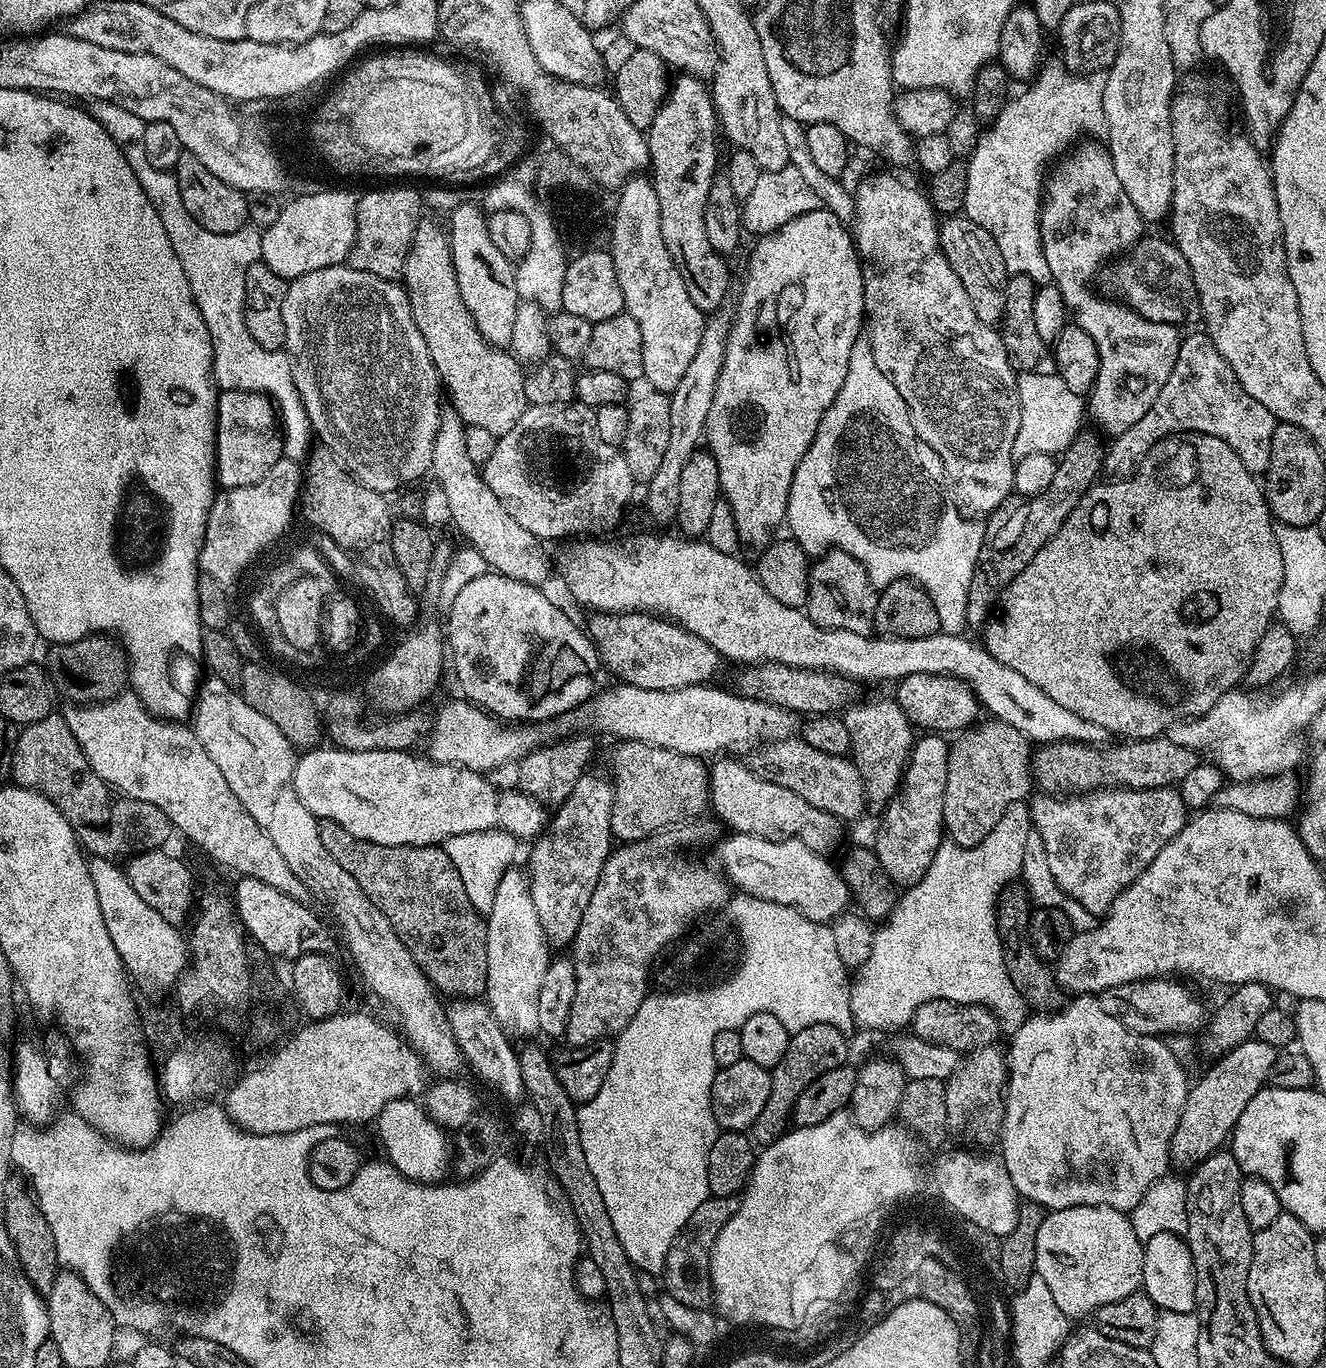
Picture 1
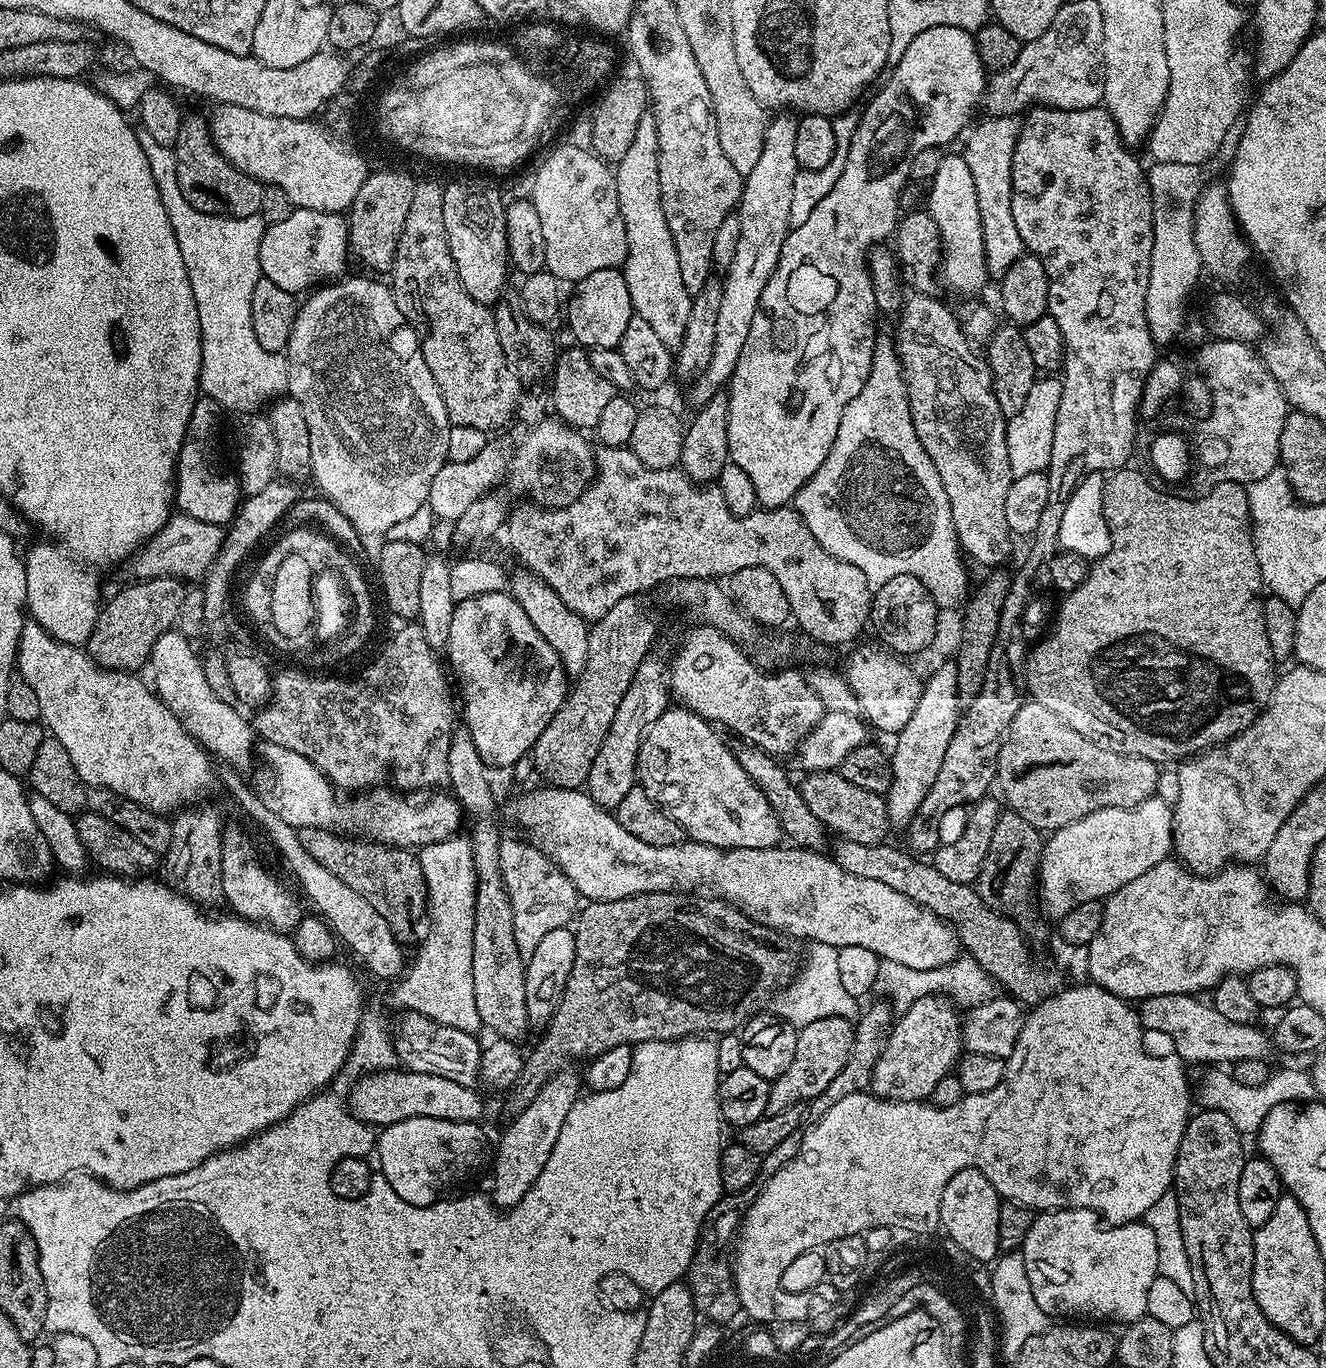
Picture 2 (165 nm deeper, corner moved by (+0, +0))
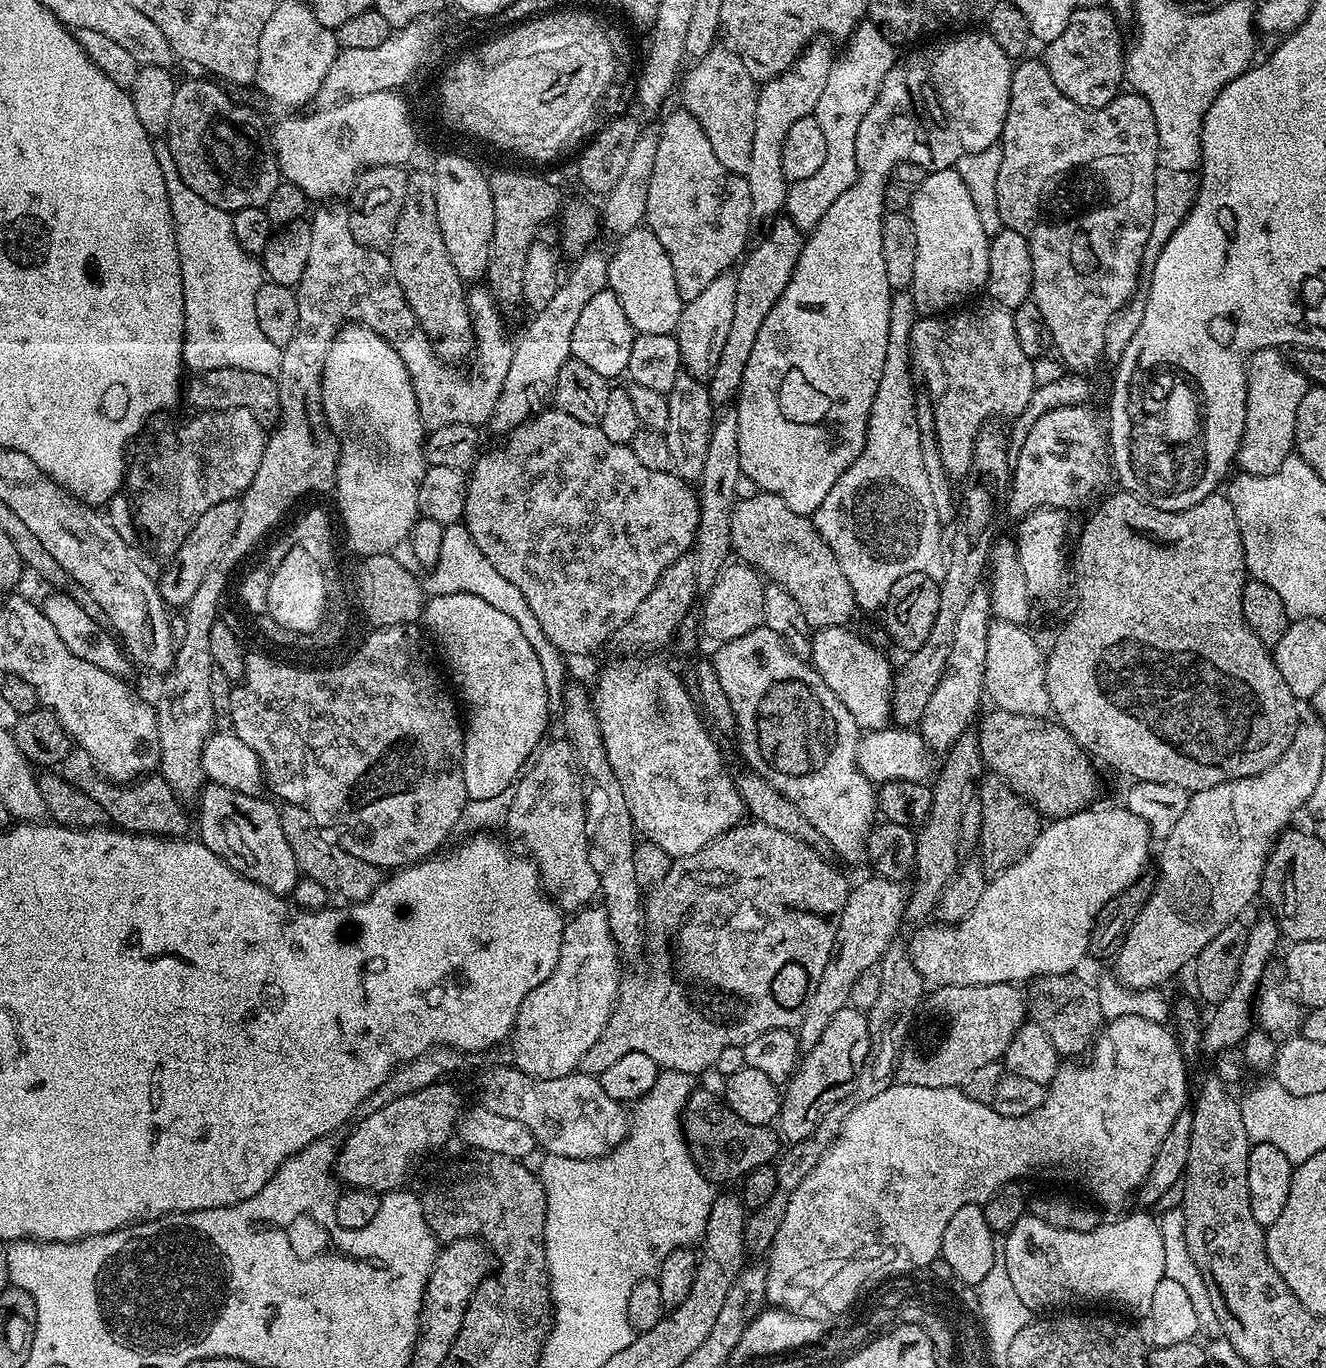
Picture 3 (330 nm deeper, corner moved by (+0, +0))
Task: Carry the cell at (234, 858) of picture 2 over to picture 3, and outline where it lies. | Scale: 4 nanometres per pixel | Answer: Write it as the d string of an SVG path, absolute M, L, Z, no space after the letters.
M209 783L198 797L200 833L198 839L220 860L224 860L250 882L258 882L266 890L287 897L301 878L300 867L282 834L282 822L277 805L263 795L251 796L226 786Z

